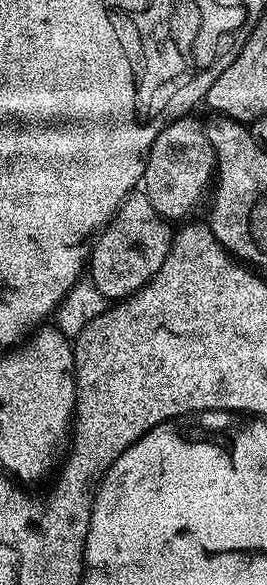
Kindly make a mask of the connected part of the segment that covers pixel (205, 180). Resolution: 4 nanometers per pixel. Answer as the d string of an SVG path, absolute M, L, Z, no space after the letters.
M181 115L161 128L155 143L149 148L149 157L145 161L143 191L147 199L151 199L151 207L155 207L157 214L166 222L181 221L184 217L191 216L200 207L205 192L207 197L215 181L216 168L217 156L205 134L205 125L197 122L193 117Z

